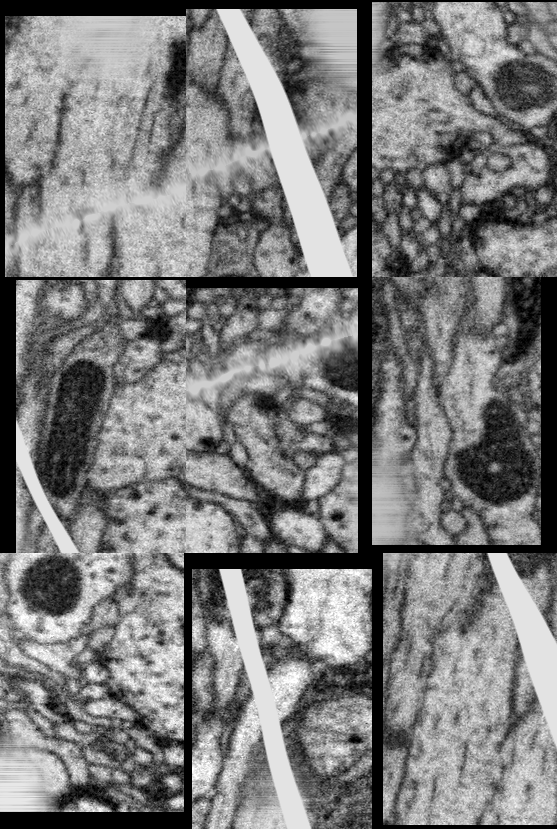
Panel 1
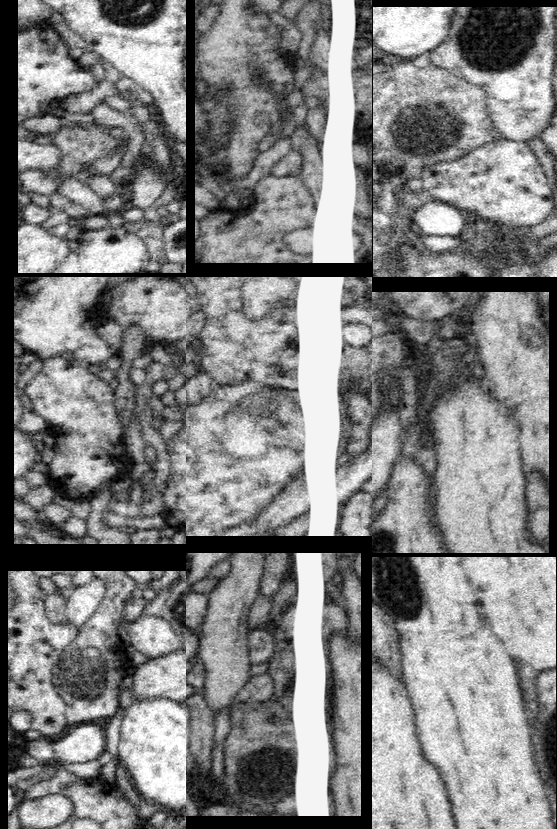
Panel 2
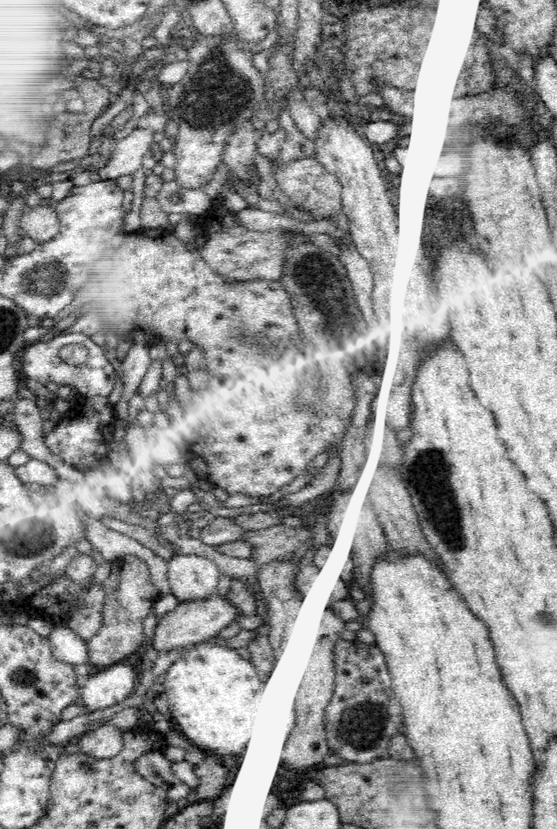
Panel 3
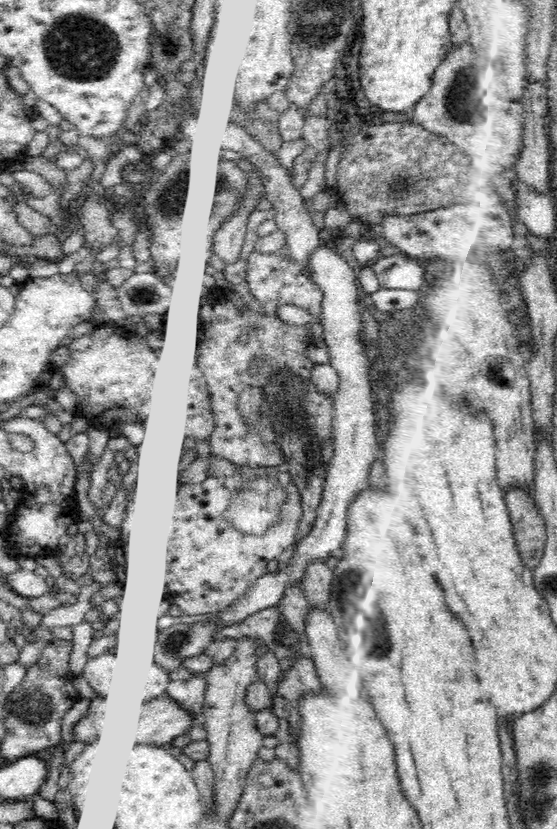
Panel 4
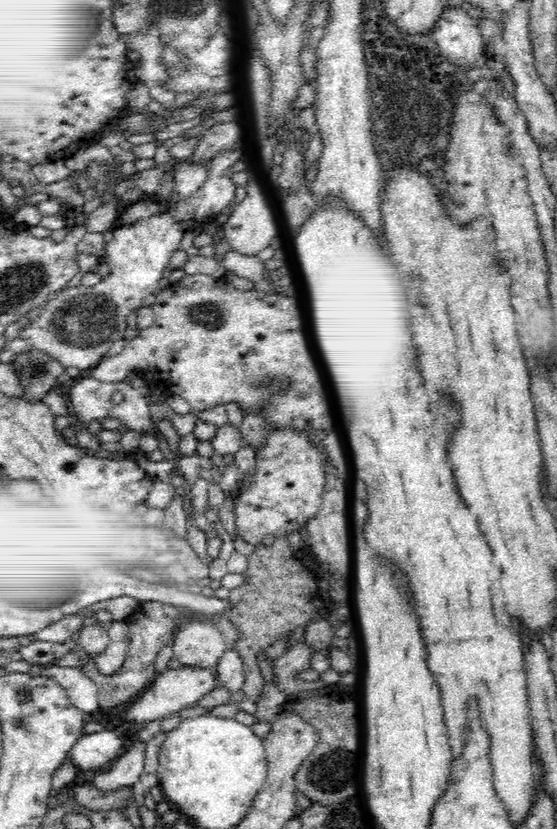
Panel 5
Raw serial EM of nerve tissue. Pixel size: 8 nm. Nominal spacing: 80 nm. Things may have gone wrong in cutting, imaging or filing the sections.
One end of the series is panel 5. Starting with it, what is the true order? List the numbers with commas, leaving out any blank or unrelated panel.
5, 1, 3, 4, 2

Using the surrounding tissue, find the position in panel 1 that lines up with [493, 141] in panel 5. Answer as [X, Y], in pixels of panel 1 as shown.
[251, 774]

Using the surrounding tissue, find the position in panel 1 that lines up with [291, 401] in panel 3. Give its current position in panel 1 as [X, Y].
[132, 518]

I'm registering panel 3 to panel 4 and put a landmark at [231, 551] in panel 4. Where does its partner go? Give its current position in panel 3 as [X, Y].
[275, 436]

